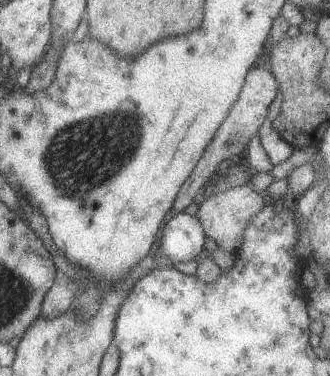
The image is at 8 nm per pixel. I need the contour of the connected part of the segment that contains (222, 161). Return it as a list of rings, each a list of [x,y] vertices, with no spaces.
[[[254,67],[248,71],[246,75],[246,83],[242,87],[240,99],[234,103],[234,107],[230,109],[228,119],[220,125],[220,129],[216,132],[212,143],[208,145],[208,149],[204,151],[198,167],[194,169],[192,177],[186,180],[186,183],[180,188],[180,193],[176,196],[174,205],[174,213],[184,212],[192,201],[200,201],[201,193],[205,189],[212,177],[216,177],[224,166],[229,165],[232,161],[238,160],[246,153],[249,139],[252,139],[259,133],[260,126],[267,119],[267,111],[272,100],[276,97],[279,85],[274,74],[268,69],[260,69]]]

